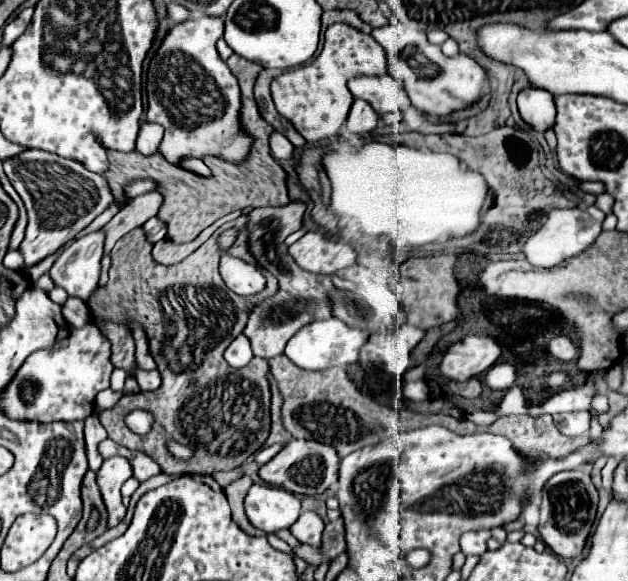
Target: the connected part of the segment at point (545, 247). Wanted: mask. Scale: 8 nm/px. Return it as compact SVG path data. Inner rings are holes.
M597 206L553 208L547 216L547 222L527 240L523 252L533 266L539 266L539 268L559 266L561 262L565 262L565 260L581 254L583 250L587 250L597 240L597 236L601 234L603 220L605 220L605 214Z

